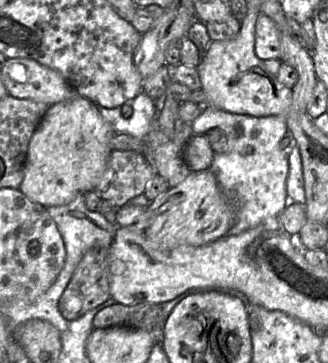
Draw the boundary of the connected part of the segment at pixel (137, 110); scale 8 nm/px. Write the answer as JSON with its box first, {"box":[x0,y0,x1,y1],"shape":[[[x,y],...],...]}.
{"box":[99,92,157,141],"shape":[[[141,92],[132,102],[132,115],[124,118],[121,108],[99,107],[102,117],[111,124],[117,132],[129,134],[145,141],[149,132],[155,127],[157,107],[153,99]]]}

